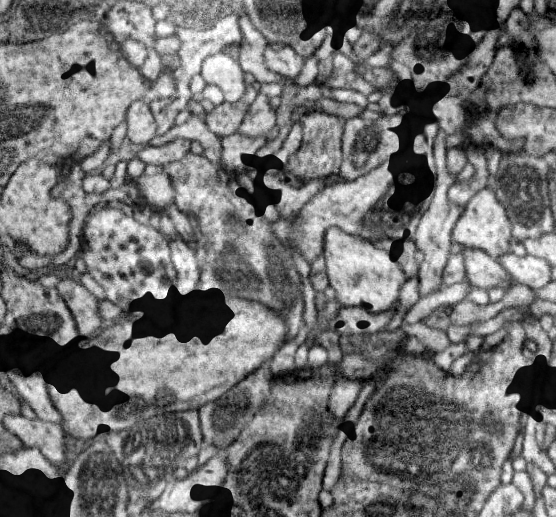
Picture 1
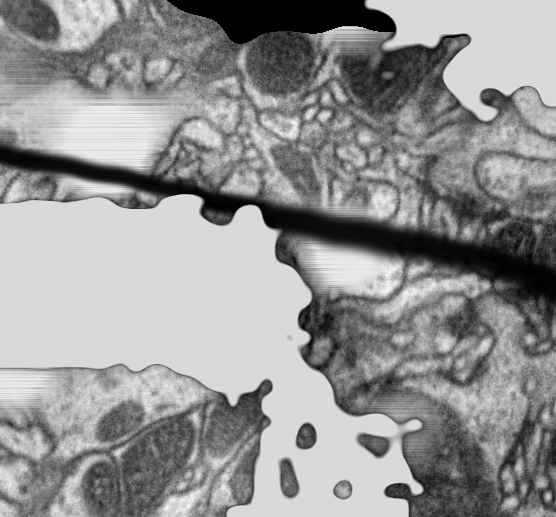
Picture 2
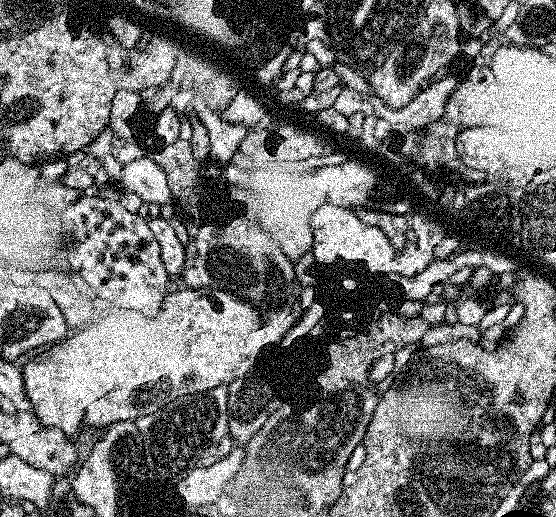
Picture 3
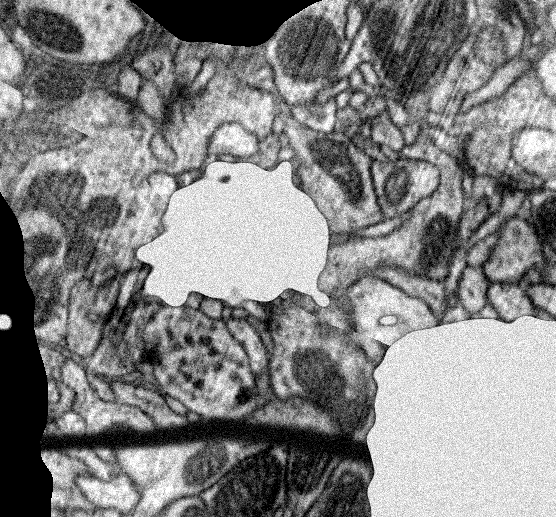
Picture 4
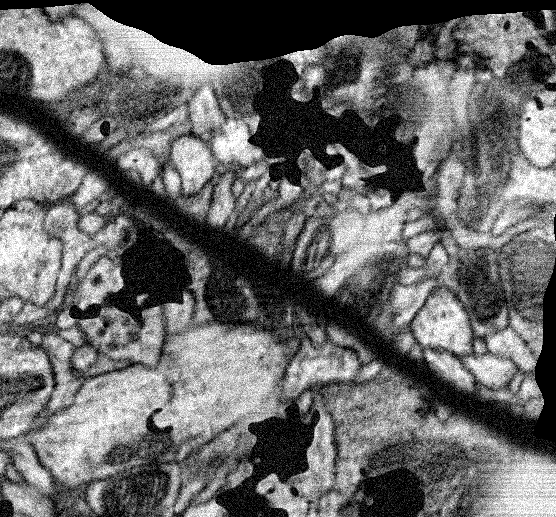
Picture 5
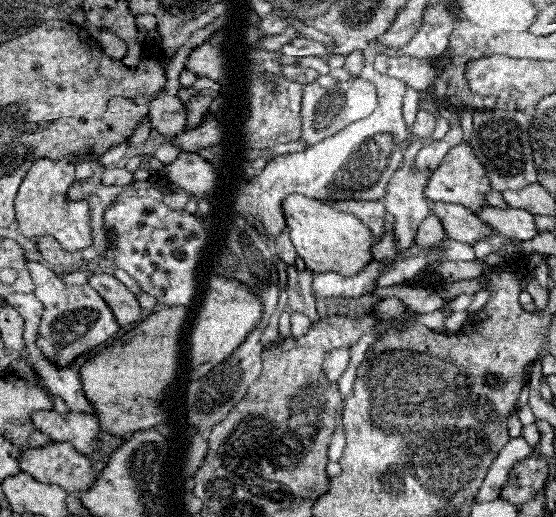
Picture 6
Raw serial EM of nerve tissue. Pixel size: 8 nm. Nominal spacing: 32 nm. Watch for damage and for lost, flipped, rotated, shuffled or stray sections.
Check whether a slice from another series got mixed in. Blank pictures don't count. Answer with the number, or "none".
none

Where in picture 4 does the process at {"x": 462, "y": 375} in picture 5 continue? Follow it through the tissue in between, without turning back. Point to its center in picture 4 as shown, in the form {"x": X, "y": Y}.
{"x": 512, "y": 306}

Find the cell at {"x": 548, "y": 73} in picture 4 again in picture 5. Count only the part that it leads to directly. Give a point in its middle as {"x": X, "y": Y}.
{"x": 546, "y": 133}

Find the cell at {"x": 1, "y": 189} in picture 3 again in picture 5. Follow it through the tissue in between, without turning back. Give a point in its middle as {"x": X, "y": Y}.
{"x": 16, "y": 260}

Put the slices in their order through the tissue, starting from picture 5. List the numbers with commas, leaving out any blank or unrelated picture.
5, 1, 6, 3, 2, 4

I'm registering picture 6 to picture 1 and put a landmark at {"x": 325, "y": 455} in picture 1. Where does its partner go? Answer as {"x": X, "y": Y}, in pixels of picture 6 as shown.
{"x": 327, "y": 425}

